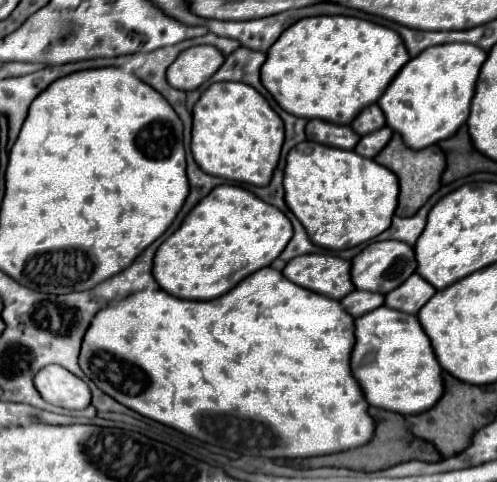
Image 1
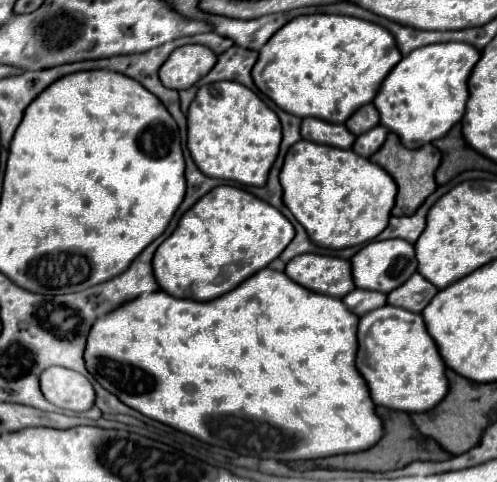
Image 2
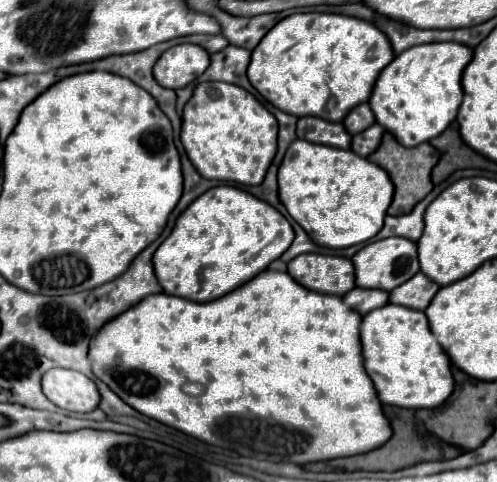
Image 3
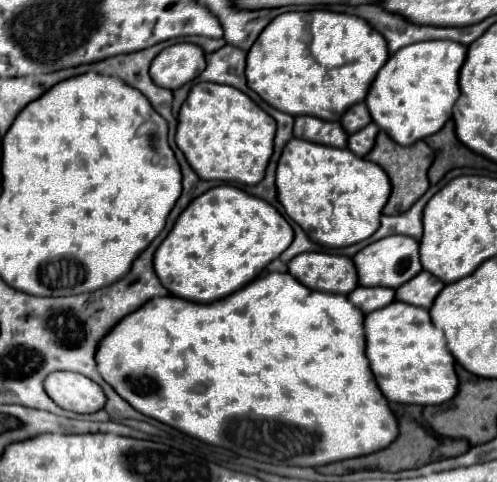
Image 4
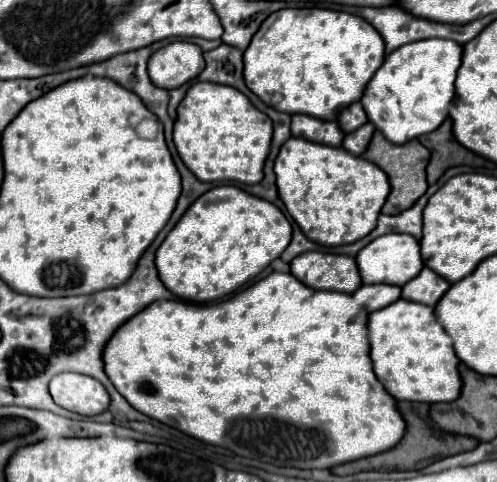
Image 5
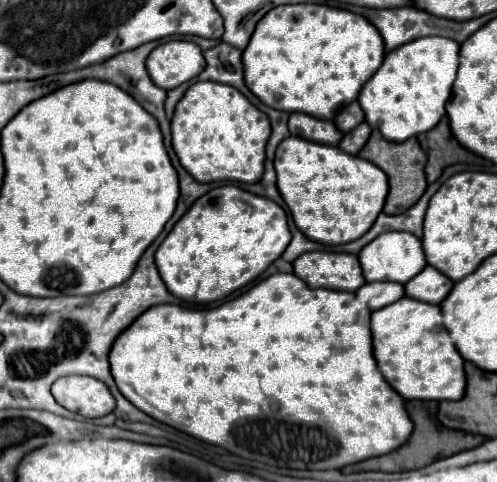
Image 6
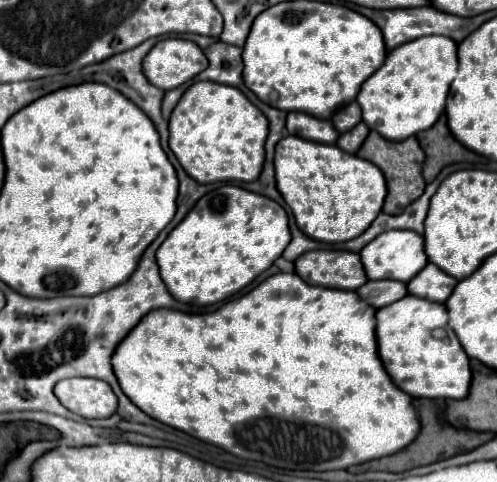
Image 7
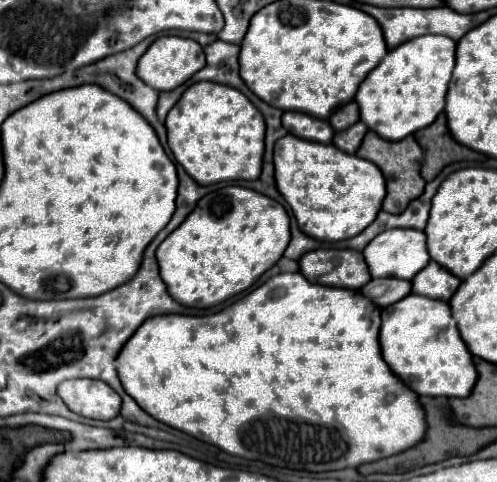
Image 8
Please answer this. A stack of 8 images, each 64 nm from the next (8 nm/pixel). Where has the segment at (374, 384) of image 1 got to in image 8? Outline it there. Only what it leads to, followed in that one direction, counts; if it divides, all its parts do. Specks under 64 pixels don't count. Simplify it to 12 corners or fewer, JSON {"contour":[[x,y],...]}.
{"contour":[[442,300],[384,308],[380,348],[418,396],[466,398],[478,376]]}

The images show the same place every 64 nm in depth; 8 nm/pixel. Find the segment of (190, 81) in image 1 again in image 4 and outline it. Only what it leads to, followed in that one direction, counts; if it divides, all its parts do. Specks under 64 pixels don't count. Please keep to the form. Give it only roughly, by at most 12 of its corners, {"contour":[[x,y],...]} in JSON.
{"contour":[[172,44],[152,62],[152,80],[176,90],[206,68],[196,44]]}

